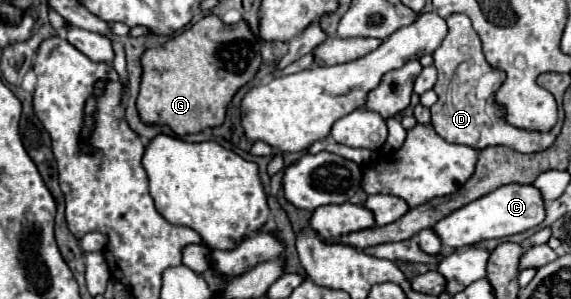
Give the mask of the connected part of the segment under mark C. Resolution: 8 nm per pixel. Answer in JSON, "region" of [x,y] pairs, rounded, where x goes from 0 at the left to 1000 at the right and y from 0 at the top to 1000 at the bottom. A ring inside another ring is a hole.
{"region":[[[895,612],[793,706],[790,719],[776,726],[758,766],[772,793],[776,826],[800,833],[800,826],[839,813],[846,799],[877,799],[888,786],[916,779],[923,766],[940,759],[951,732],[954,732],[954,672],[947,639],[937,619]]]}

